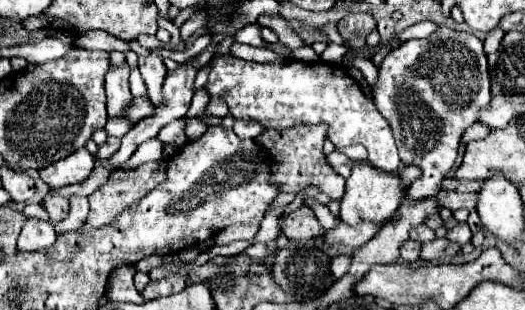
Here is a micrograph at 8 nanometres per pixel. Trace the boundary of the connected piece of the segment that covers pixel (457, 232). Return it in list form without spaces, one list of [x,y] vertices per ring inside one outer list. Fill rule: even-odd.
[[[459,224],[459,226],[455,226],[455,228],[451,228],[447,232],[447,238],[451,242],[457,242],[459,246],[463,246],[463,244],[467,244],[471,240],[471,230],[469,230],[467,224]]]

